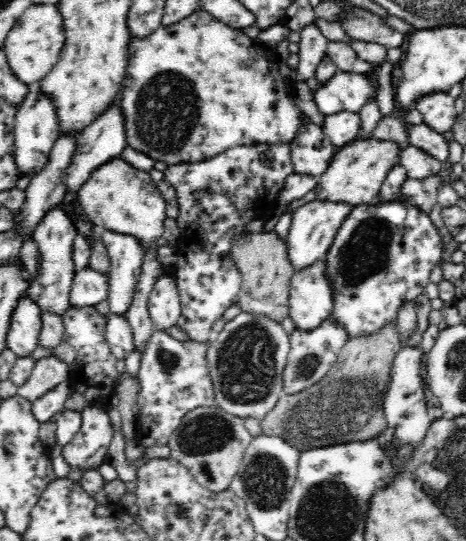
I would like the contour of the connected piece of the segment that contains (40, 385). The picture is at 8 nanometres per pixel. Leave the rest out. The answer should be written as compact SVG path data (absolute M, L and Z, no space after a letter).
M52 354L35 361L30 377L17 389L16 394L35 402L40 396L47 394L49 389L69 379L68 365Z

